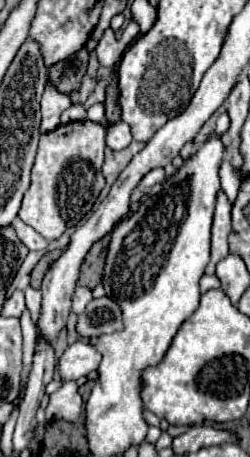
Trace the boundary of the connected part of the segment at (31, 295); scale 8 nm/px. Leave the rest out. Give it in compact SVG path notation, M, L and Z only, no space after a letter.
M24 290L26 292L26 308L32 314L32 322L38 324L40 310L42 310L42 292L40 290Z

